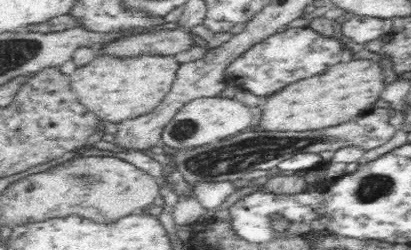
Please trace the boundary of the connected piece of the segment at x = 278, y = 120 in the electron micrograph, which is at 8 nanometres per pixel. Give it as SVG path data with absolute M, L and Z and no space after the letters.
M348 55L343 62L323 71L318 76L287 85L286 88L280 90L280 93L273 93L272 97L268 97L266 107L260 111L261 120L258 128L269 131L296 132L325 129L329 126L340 125L351 120L354 116L368 112L373 108L372 105L380 99L380 93L386 87L381 66L381 63L370 58L350 59Z

